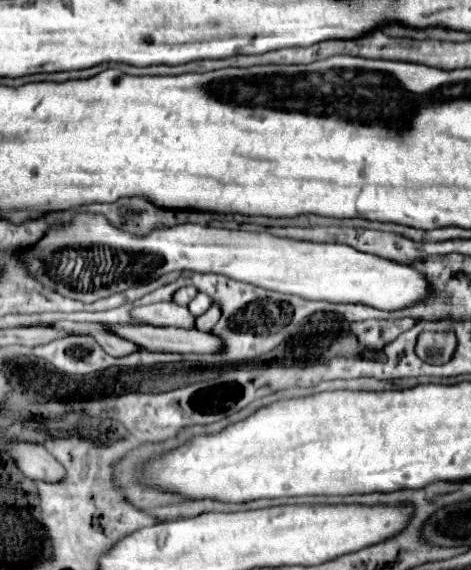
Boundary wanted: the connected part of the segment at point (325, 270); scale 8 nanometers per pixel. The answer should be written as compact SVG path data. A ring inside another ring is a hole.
M78 213L70 225L52 227L32 247L20 253L28 271L42 285L92 303L152 281L168 271L212 271L262 289L292 293L312 301L364 303L382 311L398 311L432 297L432 287L418 269L340 243L310 243L282 239L270 233L228 231L202 225L158 227L146 237L134 237L112 227L102 215Z

